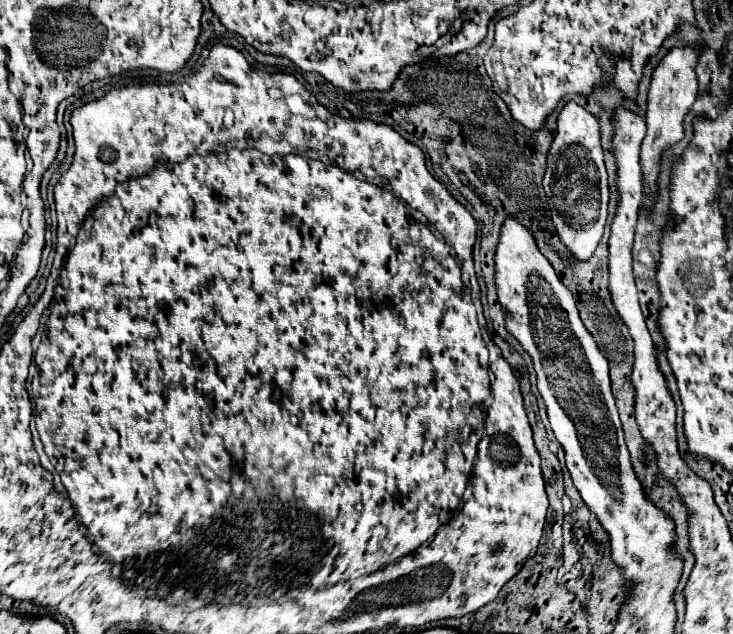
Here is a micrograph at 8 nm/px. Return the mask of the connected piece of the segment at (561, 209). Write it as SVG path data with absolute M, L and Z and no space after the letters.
M568 102L560 112L558 130L548 152L544 190L548 196L550 218L560 240L578 260L588 260L604 234L610 192L600 144L600 126L590 112L574 102Z

